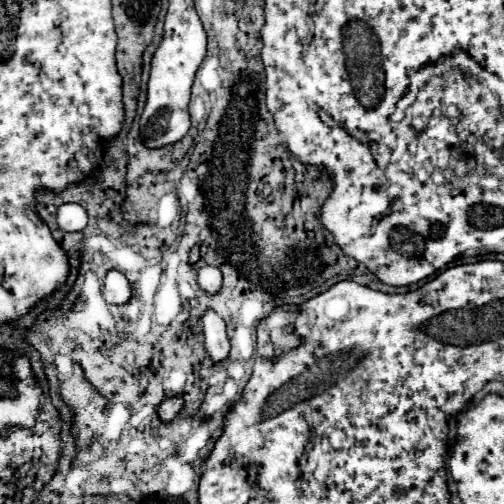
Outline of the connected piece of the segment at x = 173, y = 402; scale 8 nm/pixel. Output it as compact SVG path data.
M175 396L171 398L164 398L158 408L156 408L156 414L160 418L160 422L172 422L176 418L176 414L182 410L184 406L184 400L182 397Z

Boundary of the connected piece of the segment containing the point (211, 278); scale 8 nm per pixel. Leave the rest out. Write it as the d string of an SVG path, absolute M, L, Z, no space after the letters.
M204 266L198 270L198 284L206 293L216 293L222 286L222 272L216 266Z

